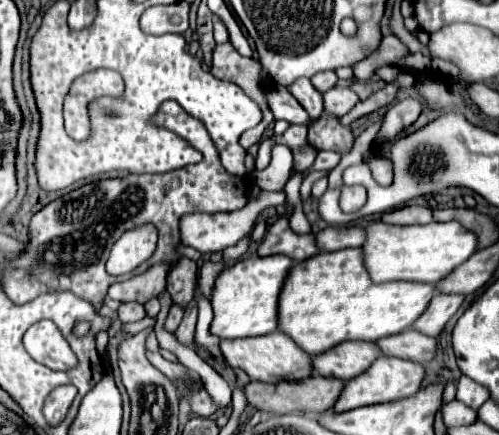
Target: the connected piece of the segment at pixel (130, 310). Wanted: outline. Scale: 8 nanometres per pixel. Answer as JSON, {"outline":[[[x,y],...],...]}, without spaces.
{"outline":[[[121,303],[119,307],[119,319],[123,323],[133,323],[133,321],[141,321],[143,317],[147,317],[145,307],[141,303]]]}

